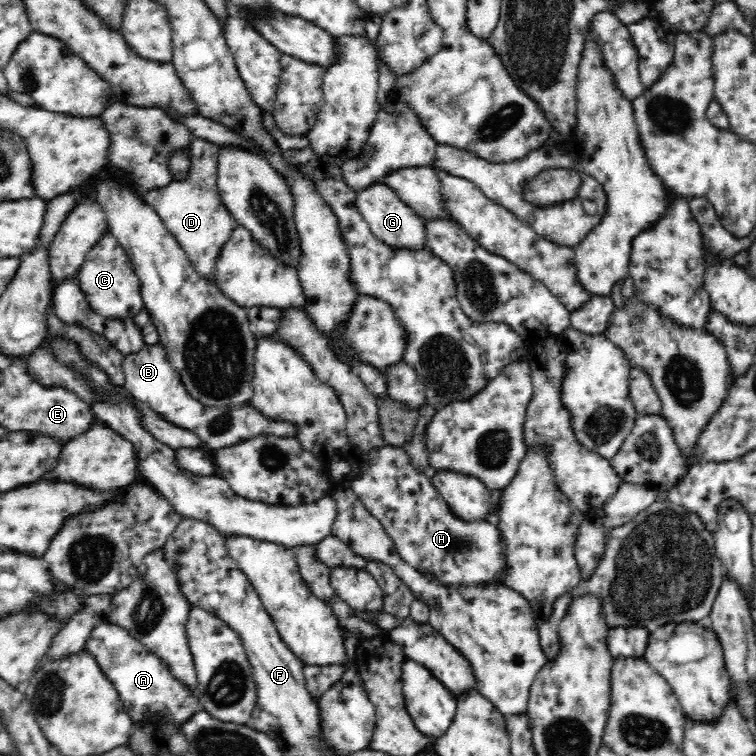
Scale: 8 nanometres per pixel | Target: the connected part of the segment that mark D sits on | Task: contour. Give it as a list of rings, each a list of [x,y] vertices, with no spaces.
[[[194,137],[191,141],[191,171],[183,181],[172,181],[170,184],[141,192],[144,203],[152,206],[162,219],[164,226],[174,236],[178,244],[188,255],[197,273],[214,283],[214,262],[220,252],[220,246],[230,238],[232,231],[239,225],[230,216],[226,205],[221,201],[217,190],[217,156],[221,148],[205,139]]]

